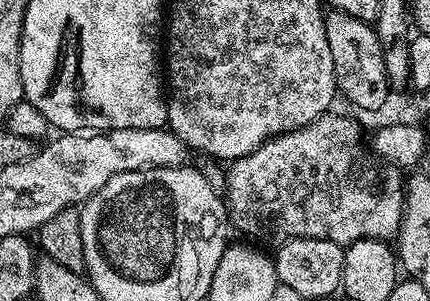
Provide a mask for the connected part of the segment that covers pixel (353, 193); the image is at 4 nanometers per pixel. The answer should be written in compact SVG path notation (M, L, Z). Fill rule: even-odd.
M328 111L313 123L288 133L271 137L257 148L230 162L225 173L225 204L232 226L255 243L282 243L298 237L325 239L344 247L372 237L378 241L398 234L403 218L405 177L396 166L380 164L380 169L367 165L359 146L359 125L351 117Z

